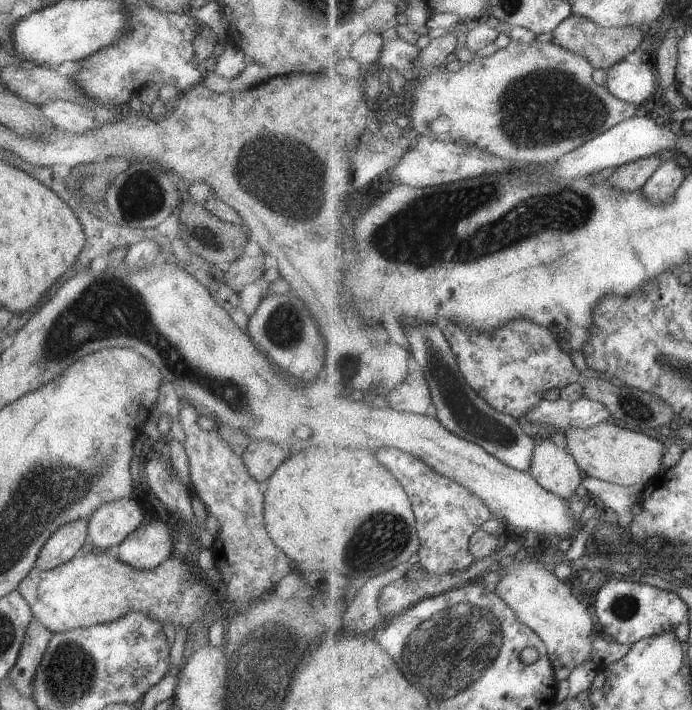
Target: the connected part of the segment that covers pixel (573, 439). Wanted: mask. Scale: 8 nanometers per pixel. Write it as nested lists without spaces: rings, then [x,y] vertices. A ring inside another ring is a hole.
[[[597,424],[591,428],[571,428],[564,430],[566,448],[575,457],[577,464],[588,476],[597,476],[599,480],[613,483],[615,485],[635,486],[635,484],[648,484],[653,476],[662,471],[661,460],[665,456],[667,448],[663,446],[661,440],[656,440],[641,431],[633,430],[629,427],[618,427],[615,424]]]

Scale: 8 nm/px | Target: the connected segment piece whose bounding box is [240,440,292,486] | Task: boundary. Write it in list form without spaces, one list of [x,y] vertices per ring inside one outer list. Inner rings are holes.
[[[250,440],[240,455],[247,474],[264,486],[270,474],[289,454],[292,452],[283,450],[275,442]]]

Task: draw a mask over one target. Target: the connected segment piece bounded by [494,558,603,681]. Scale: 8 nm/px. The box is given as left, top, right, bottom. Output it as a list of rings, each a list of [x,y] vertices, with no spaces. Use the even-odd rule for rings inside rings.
[[[514,558],[498,566],[500,565],[505,565],[507,572],[495,585],[495,592],[543,639],[554,664],[557,680],[569,678],[575,668],[590,660],[592,638],[603,636],[600,631],[595,631],[593,612],[579,595],[575,594],[575,584],[559,580],[552,568],[543,568],[535,562],[523,562],[522,559]]]

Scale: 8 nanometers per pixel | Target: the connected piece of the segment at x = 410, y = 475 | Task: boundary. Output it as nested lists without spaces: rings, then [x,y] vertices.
[[[381,447],[375,453],[379,462],[395,475],[395,478],[399,480],[399,483],[411,497],[416,519],[418,520],[419,536],[422,541],[418,550],[420,561],[417,566],[425,571],[427,576],[441,576],[441,574],[447,574],[447,572],[463,572],[463,570],[475,565],[475,558],[470,550],[470,540],[483,524],[494,517],[491,508],[479,496],[475,496],[471,490],[467,490],[463,484],[451,480],[449,476],[439,474],[433,466],[425,464],[421,458],[413,456],[409,452],[403,452],[399,448]]]

